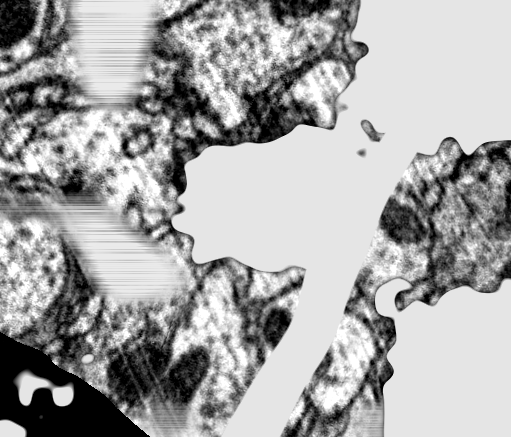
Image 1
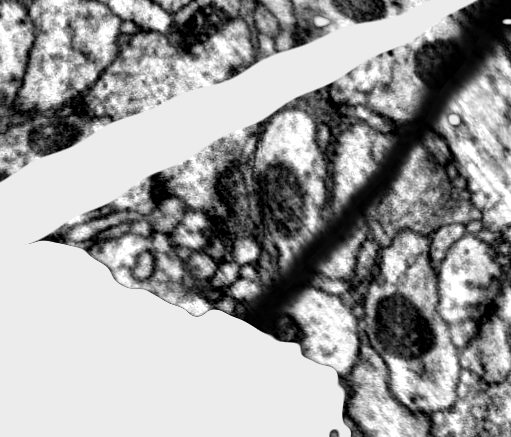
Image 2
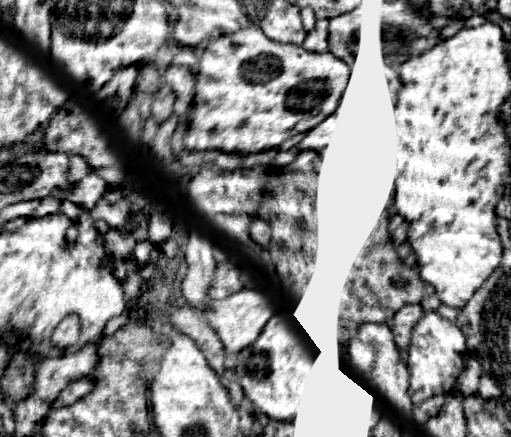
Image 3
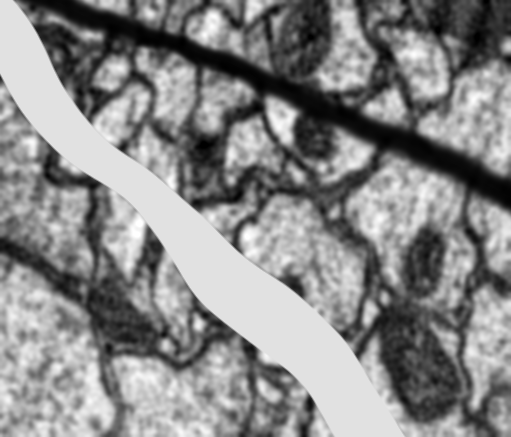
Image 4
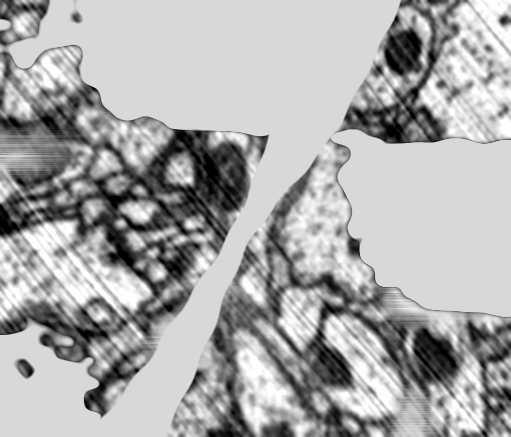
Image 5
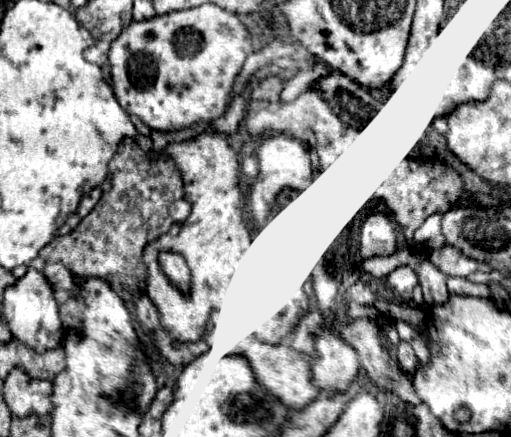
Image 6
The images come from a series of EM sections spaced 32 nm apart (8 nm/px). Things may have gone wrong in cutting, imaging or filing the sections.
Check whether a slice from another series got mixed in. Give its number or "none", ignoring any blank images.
4

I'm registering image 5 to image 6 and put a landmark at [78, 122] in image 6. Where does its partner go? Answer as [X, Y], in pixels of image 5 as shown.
[467, 92]

